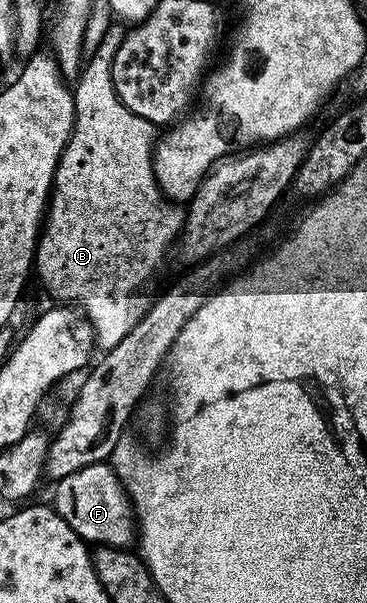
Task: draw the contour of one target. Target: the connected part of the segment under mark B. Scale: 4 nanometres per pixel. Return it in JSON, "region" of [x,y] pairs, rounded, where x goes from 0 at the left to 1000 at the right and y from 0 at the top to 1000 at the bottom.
{"region":[[[308,32],[286,50],[286,56],[270,71],[270,78],[248,93],[240,93],[234,104],[223,109],[213,128],[210,141],[202,139],[196,158],[202,161],[202,214],[193,217],[191,231],[180,237],[177,247],[158,267],[158,277],[150,282],[150,294],[142,303],[142,325],[134,332],[131,348],[123,357],[117,385],[109,388],[106,403],[95,415],[95,434],[90,438],[95,456],[106,459],[120,476],[155,496],[158,501],[188,506],[213,506],[237,517],[237,529],[256,542],[262,577],[278,584],[294,582],[319,572],[362,546],[362,539],[381,531],[390,517],[403,507],[398,498],[376,486],[379,479],[414,459],[428,439],[441,433],[455,408],[474,405],[474,400],[496,388],[499,371],[507,370],[507,355],[501,348],[477,338],[469,332],[450,328],[422,297],[422,284],[414,274],[420,257],[420,240],[428,234],[425,209],[395,201],[390,194],[362,189],[335,169],[319,161],[316,144],[305,138],[305,108],[308,98],[327,85],[338,71],[338,61],[346,53],[343,40],[322,32]]]}

